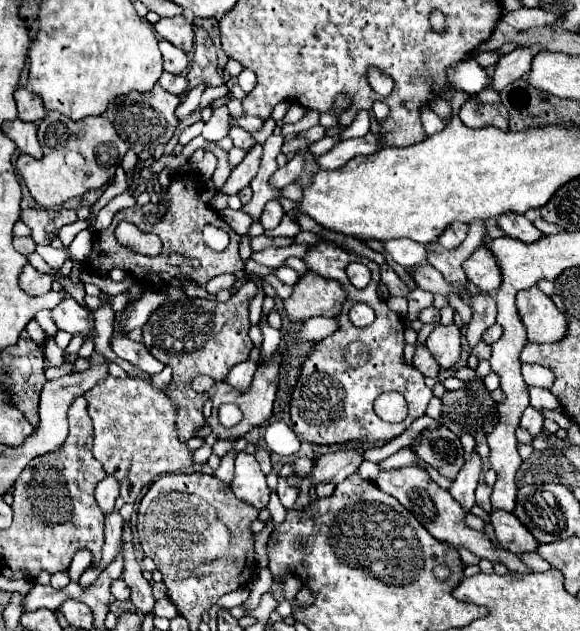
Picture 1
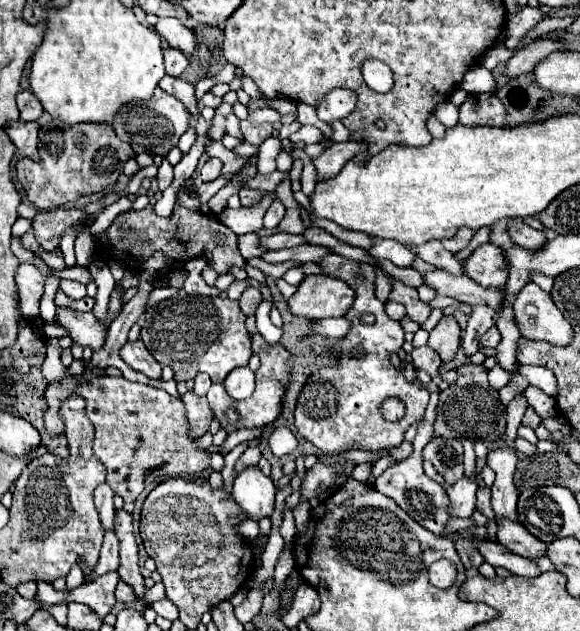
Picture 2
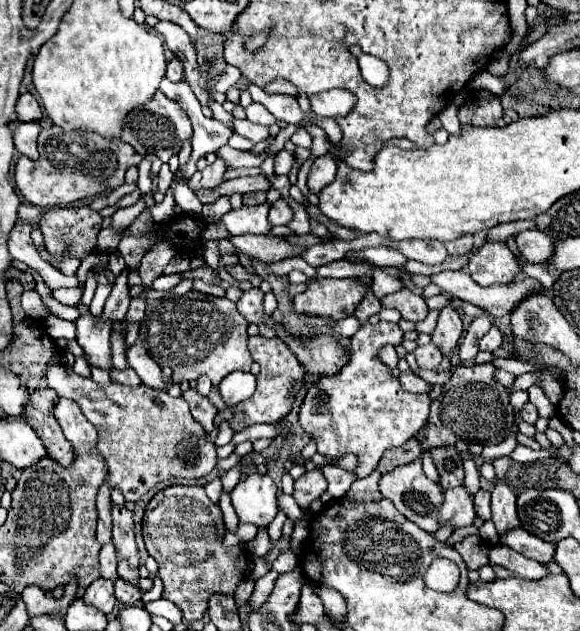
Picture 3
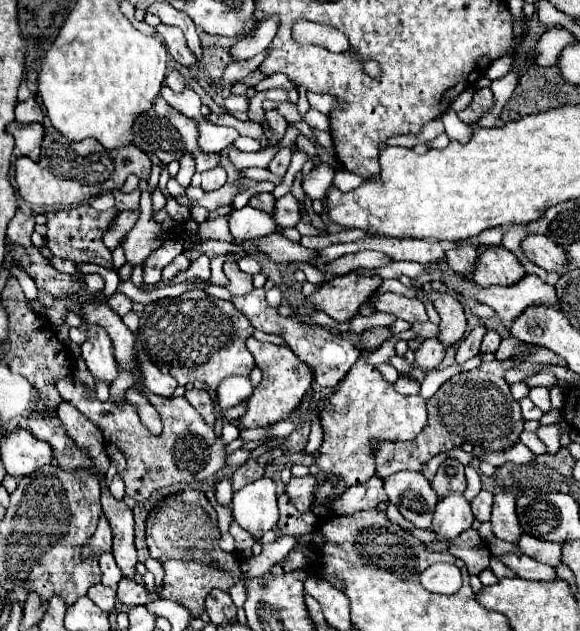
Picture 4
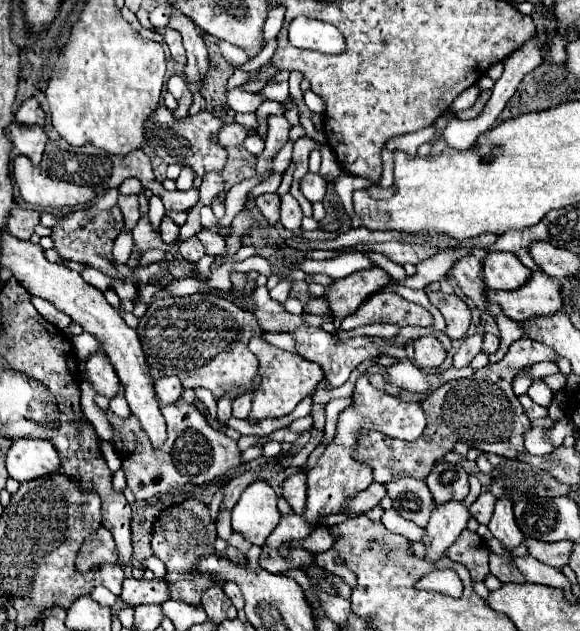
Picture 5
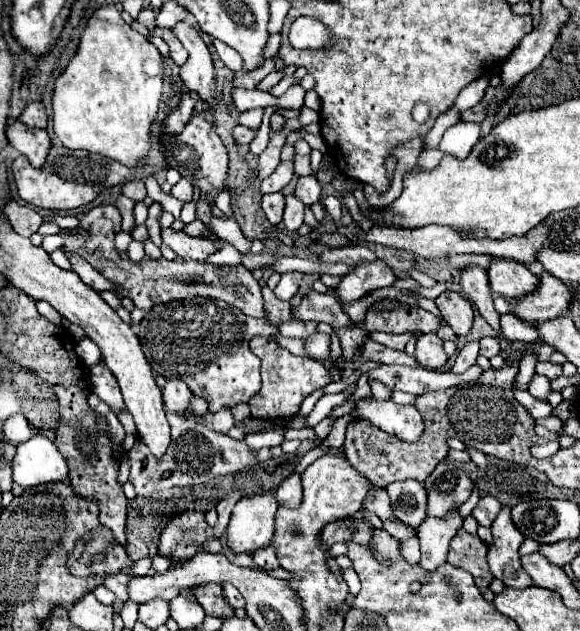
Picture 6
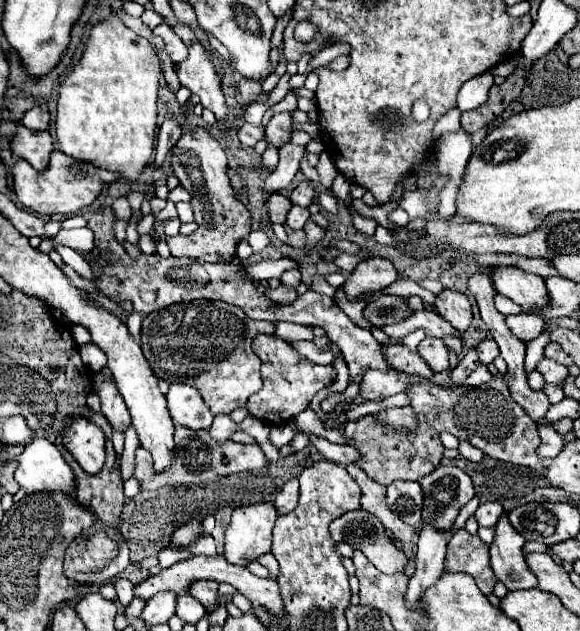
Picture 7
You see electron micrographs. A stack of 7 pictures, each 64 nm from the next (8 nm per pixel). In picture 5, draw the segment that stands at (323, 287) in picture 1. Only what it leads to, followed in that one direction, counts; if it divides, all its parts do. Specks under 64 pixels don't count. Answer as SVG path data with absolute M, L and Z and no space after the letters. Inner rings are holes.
M372 266L368 270L360 270L352 276L336 280L326 294L332 314L334 314L336 329L340 329L342 320L354 314L364 300L368 300L378 290L386 288L390 282L392 278L378 266Z

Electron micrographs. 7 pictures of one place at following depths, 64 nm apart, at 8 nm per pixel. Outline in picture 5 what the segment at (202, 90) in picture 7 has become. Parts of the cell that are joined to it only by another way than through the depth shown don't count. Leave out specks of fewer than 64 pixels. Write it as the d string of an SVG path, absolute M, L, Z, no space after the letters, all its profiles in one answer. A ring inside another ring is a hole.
M174 14L170 18L170 28L180 32L186 54L188 54L188 62L184 66L184 78L188 80L188 84L204 82L204 78L208 76L210 60L208 60L208 50L198 28L184 14Z

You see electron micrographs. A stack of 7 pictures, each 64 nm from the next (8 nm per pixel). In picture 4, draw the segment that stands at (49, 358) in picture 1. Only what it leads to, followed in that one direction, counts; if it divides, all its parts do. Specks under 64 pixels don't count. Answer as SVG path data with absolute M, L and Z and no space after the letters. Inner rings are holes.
M74 376L56 382L56 386L66 402L74 404L86 418L90 418L102 430L106 452L112 460L118 462L118 474L126 484L126 494L136 502L142 502L150 498L154 490L172 484L204 482L222 468L226 468L226 444L220 436L214 434L214 428L202 420L202 416L192 408L186 398L164 400L162 396L148 394L148 400L152 400L152 406L158 408L164 422L162 436L152 436L144 428L144 424L140 424L140 418L136 416L136 408L132 408L132 404L126 402L122 408L118 408L110 400L100 402L96 400L96 394L88 392L86 386Z

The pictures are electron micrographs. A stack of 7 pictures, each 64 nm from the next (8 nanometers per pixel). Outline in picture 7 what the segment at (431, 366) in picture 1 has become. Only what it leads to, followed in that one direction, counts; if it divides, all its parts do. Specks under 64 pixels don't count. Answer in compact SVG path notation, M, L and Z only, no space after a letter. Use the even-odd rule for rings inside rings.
M424 338L418 346L420 356L428 362L428 366L434 368L434 372L446 372L448 370L448 348L442 340L436 338Z

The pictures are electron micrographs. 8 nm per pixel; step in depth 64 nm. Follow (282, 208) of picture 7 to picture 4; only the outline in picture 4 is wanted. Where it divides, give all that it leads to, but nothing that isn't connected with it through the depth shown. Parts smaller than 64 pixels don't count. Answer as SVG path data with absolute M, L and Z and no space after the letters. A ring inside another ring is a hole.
M256 194L250 198L250 206L252 208L258 208L258 210L264 210L266 214L274 214L274 202L276 198L272 194Z

